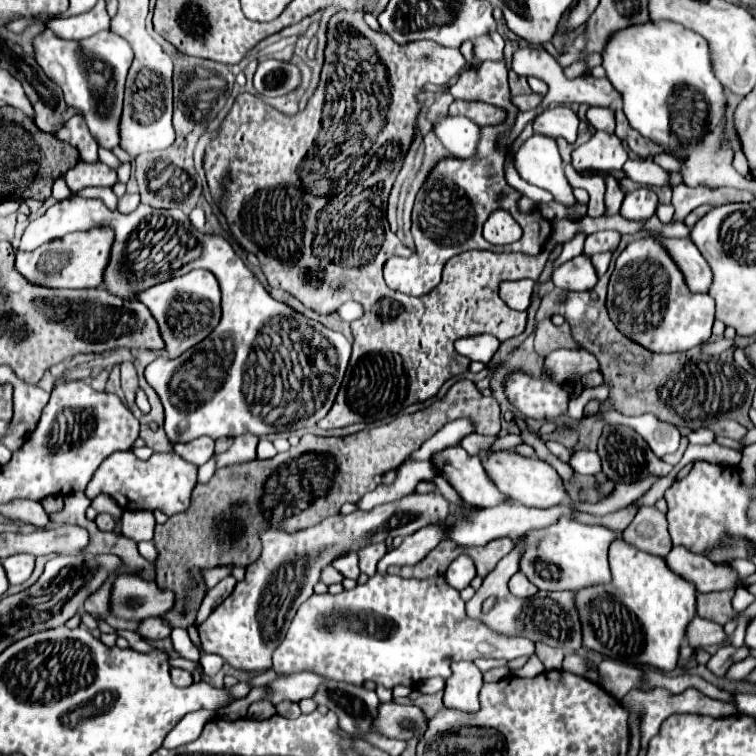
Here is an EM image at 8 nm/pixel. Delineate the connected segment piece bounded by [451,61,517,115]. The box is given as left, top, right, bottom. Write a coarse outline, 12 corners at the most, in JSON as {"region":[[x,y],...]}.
{"region":[[485,61],[461,71],[451,95],[481,101],[515,115],[507,63]]}

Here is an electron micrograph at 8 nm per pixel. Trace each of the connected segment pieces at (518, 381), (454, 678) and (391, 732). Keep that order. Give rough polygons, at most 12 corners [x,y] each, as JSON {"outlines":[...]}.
{"outlines":[[[515,373],[505,391],[525,417],[555,421],[567,413],[563,385],[547,375]],[[453,661],[443,703],[475,713],[481,671],[475,663]],[[381,703],[373,729],[389,739],[421,737],[427,719],[415,705]]]}

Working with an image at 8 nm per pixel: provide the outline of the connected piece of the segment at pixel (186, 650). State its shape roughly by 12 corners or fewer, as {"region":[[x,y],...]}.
{"region":[[173,629],[175,651],[191,661],[199,661],[199,649],[185,629]]}

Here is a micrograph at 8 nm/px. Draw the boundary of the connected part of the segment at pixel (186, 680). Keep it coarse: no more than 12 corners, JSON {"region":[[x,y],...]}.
{"region":[[179,667],[171,669],[173,683],[187,687],[193,683],[191,673]]}

